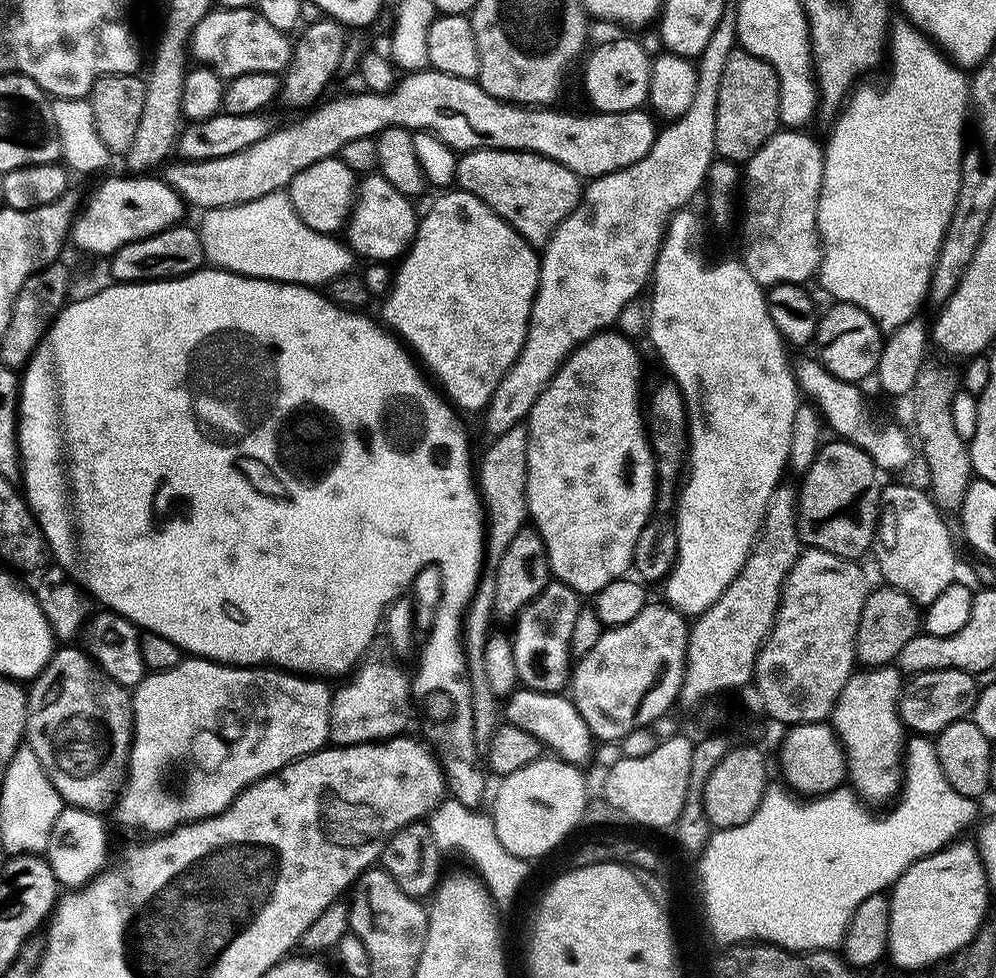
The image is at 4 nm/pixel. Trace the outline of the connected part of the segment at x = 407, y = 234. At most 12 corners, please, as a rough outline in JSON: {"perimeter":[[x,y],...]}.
{"perimeter":[[383,174],[359,181],[346,244],[370,262],[399,261],[418,212]]}

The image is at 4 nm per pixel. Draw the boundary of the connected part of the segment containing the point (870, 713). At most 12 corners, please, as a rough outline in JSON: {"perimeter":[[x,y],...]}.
{"perimeter":[[896,666],[857,671],[830,717],[851,787],[891,805],[910,736]]}

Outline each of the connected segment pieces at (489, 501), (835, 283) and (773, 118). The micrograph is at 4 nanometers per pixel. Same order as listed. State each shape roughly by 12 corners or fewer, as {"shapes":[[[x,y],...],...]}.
{"shapes":[[[529,432],[493,441],[478,474],[486,558],[529,523]],[[931,39],[851,93],[818,273],[885,334],[956,213],[969,77]],[[732,54],[717,153],[747,161],[781,128],[778,74]]]}

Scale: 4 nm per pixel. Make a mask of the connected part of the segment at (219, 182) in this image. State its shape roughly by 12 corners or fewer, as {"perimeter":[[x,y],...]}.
{"perimeter":[[435,70],[317,107],[233,156],[177,162],[193,209],[283,193],[387,128],[530,152],[591,182],[650,154],[644,110],[508,104]]}

